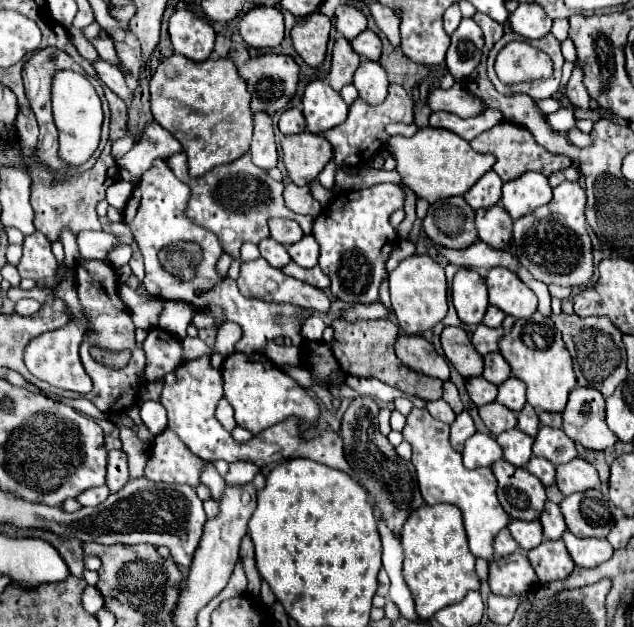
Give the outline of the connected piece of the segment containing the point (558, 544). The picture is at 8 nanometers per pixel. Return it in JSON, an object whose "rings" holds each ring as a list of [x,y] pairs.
{"rings":[[[544,540],[540,546],[528,552],[528,560],[534,566],[540,582],[562,580],[574,568],[574,562],[562,540],[554,540],[554,542]]]}

